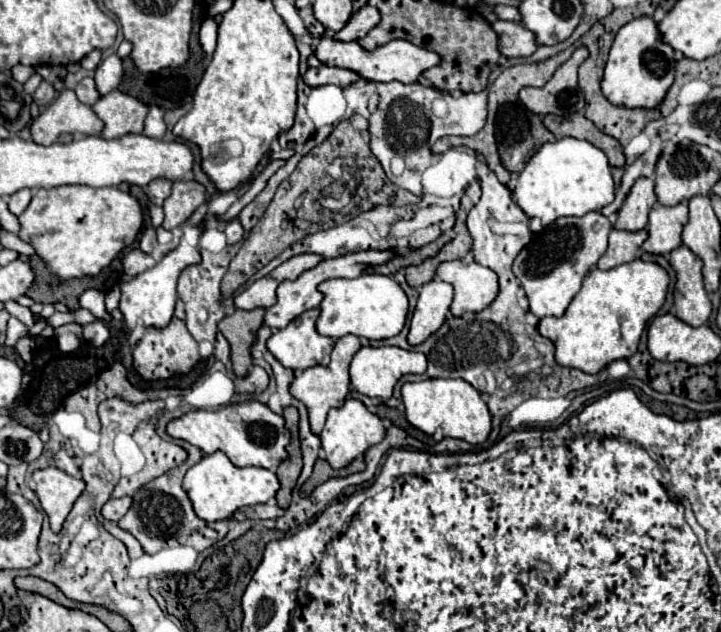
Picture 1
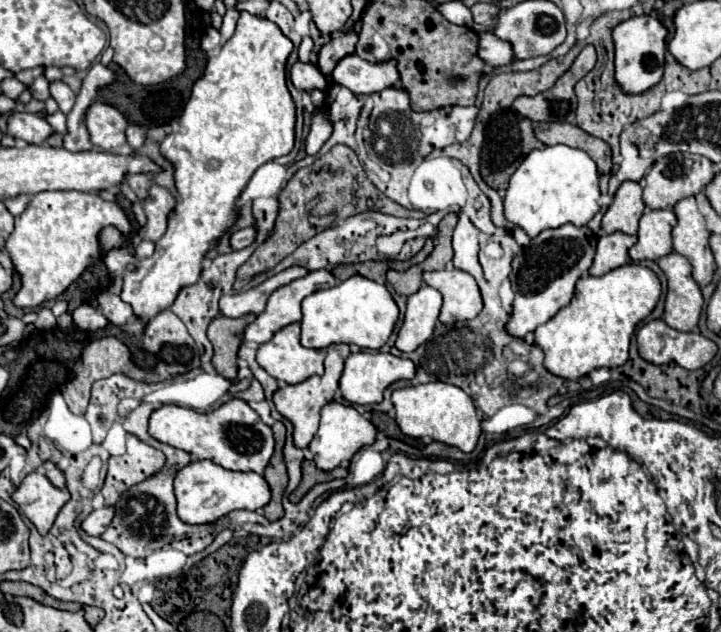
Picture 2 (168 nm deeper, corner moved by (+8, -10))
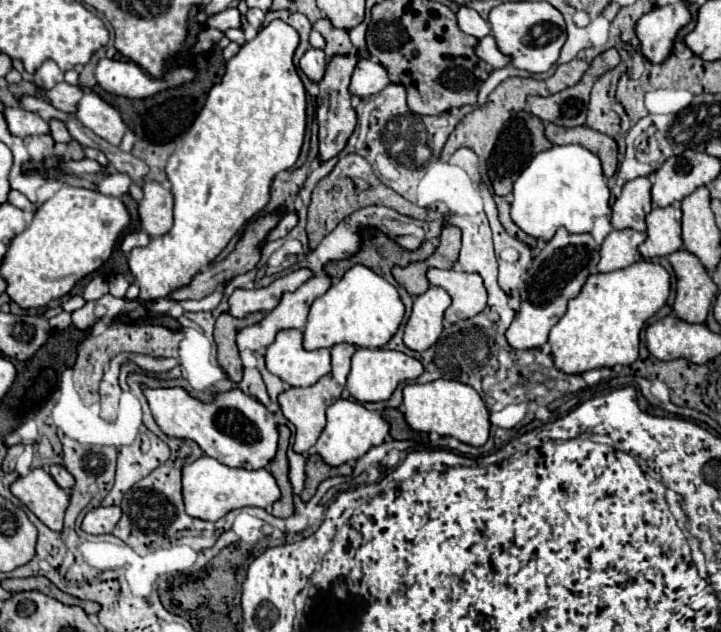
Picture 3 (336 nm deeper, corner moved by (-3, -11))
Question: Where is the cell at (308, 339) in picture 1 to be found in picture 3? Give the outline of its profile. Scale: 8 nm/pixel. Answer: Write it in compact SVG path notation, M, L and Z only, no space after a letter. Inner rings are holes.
M279 331L265 353L267 369L293 387L315 385L323 375L331 371L329 349L305 351L301 343L303 331Z

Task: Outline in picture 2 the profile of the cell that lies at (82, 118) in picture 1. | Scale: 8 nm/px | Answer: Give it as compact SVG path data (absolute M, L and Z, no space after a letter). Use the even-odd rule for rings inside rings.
M14 112L8 118L6 132L14 138L26 140L28 144L42 144L52 134L52 126L48 126L48 122L44 122L44 118L36 114Z

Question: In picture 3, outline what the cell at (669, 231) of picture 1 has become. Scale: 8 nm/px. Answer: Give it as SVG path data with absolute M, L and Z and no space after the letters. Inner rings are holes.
M679 205L655 207L647 215L647 239L639 247L643 259L669 257L683 247Z

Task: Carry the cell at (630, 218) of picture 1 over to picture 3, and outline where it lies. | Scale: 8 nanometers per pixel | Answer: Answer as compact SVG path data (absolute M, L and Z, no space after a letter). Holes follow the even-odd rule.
M637 177L623 185L621 197L611 211L611 225L615 229L645 231L645 217L651 211L651 183L647 177Z

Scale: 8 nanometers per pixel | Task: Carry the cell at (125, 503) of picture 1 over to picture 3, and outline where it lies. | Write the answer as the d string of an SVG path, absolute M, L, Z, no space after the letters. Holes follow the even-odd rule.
M97 507L85 515L81 529L91 535L111 533L115 523L119 521L119 515L121 515L119 507Z

